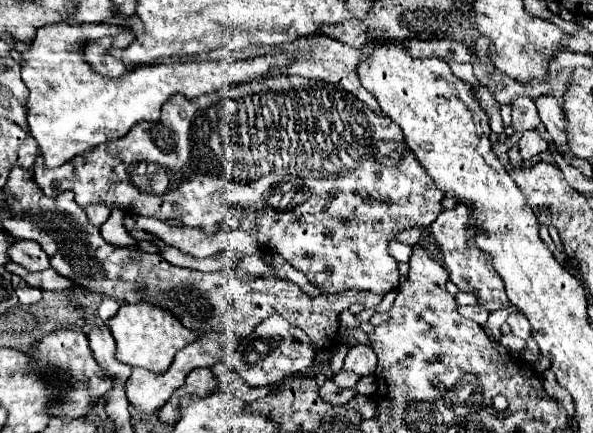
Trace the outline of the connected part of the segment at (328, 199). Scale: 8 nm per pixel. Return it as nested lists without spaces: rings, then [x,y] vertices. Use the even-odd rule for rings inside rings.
[[[277,75],[277,77],[267,77],[267,79],[255,79],[253,83],[245,83],[241,87],[225,87],[221,91],[213,91],[209,95],[201,95],[201,99],[185,99],[183,95],[173,95],[171,99],[165,101],[165,107],[161,107],[161,119],[157,123],[139,123],[129,131],[125,139],[113,141],[113,143],[103,143],[101,147],[93,147],[91,151],[77,155],[63,163],[61,167],[49,169],[43,163],[43,157],[37,157],[35,161],[35,181],[39,189],[45,195],[59,195],[61,191],[73,191],[77,203],[85,209],[87,205],[101,203],[105,207],[117,207],[123,211],[131,211],[133,215],[145,215],[153,217],[159,221],[179,221],[185,227],[195,227],[201,229],[207,235],[215,235],[221,229],[235,229],[243,227],[245,231],[253,233],[261,247],[265,251],[277,253],[281,259],[285,259],[289,265],[293,265],[297,271],[301,271],[313,285],[323,287],[323,293],[341,293],[341,291],[371,291],[371,293],[387,293],[399,287],[399,269],[397,261],[389,255],[389,241],[395,239],[397,233],[419,227],[427,229],[433,219],[441,213],[439,203],[445,197],[445,193],[433,185],[433,179],[427,175],[427,171],[421,167],[413,151],[409,151],[403,133],[399,127],[381,115],[375,115],[371,109],[365,107],[355,95],[349,95],[349,91],[343,91],[337,85],[325,83],[325,81],[313,81],[313,79],[303,79],[299,75]],[[133,163],[155,163],[171,173],[171,185],[165,193],[155,195],[155,193],[145,193],[133,185],[133,181],[125,181],[125,175]]]

